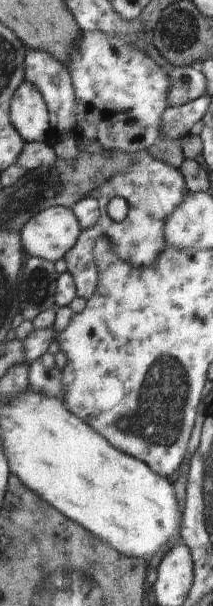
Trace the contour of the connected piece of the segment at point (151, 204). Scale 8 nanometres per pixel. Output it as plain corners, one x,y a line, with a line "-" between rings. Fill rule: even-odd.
141,150
131,155
134,162
128,168
128,172
108,179
106,173
98,174
99,197
98,206
100,216
93,227
81,230
75,245
65,253
67,272
71,274
76,286
77,297
88,300
93,293
83,293
83,259
88,261
92,257
92,247
97,238
107,238
111,241
116,254
133,267
149,267
155,263
161,250
165,249
166,241
163,228
168,215
176,210
176,207
183,201
188,191
185,187
185,180
181,171
168,163
153,159
147,150
-
111,197
123,197
129,203
129,215
119,223
105,219
105,203
111,201

